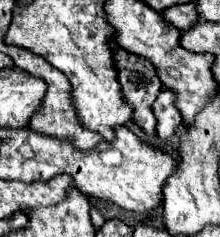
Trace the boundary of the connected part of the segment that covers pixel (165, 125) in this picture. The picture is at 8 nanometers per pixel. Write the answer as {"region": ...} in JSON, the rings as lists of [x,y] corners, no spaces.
{"region":[[[163,88],[161,94],[157,96],[155,104],[153,104],[153,112],[155,112],[155,118],[157,118],[157,136],[161,140],[171,138],[175,134],[177,126],[183,122],[173,100],[175,100],[175,94],[171,90]]]}

